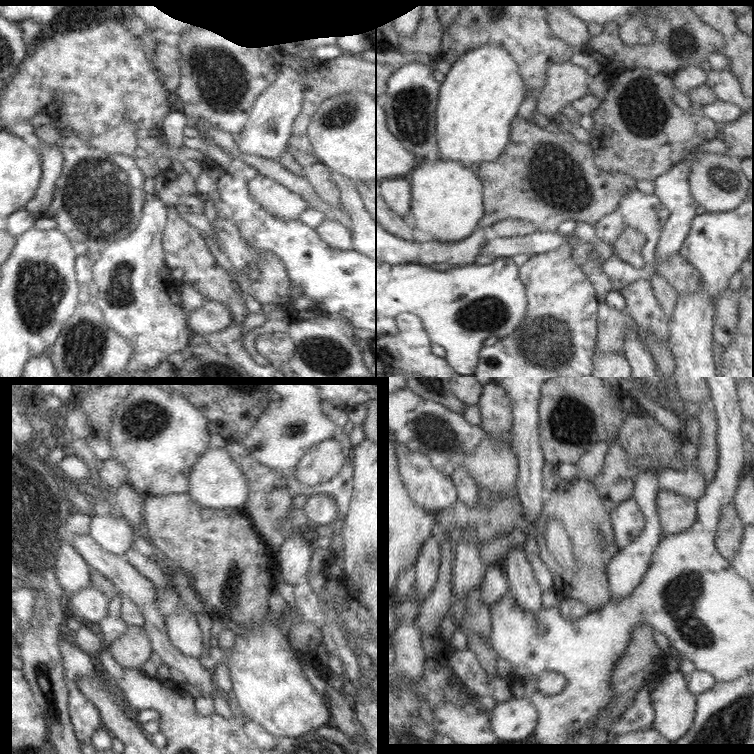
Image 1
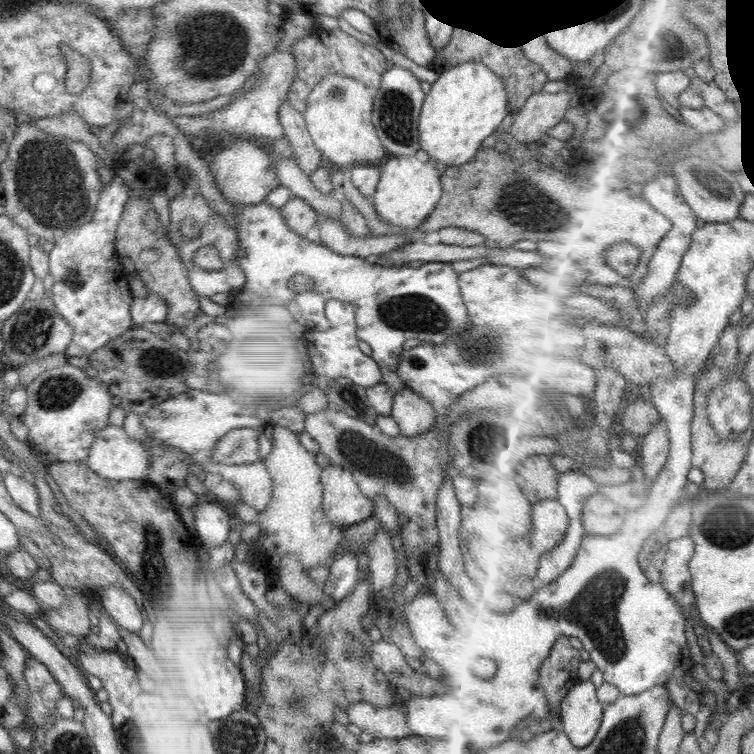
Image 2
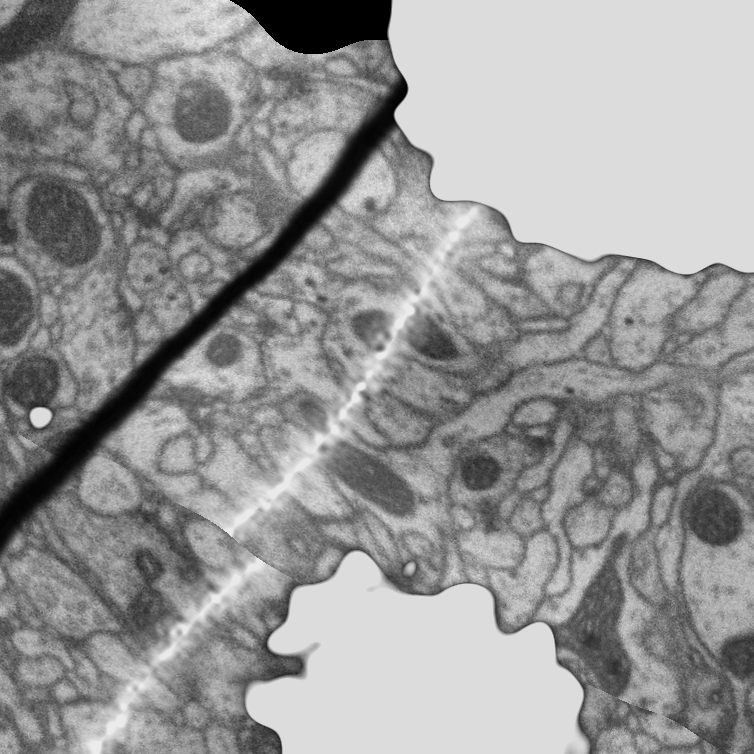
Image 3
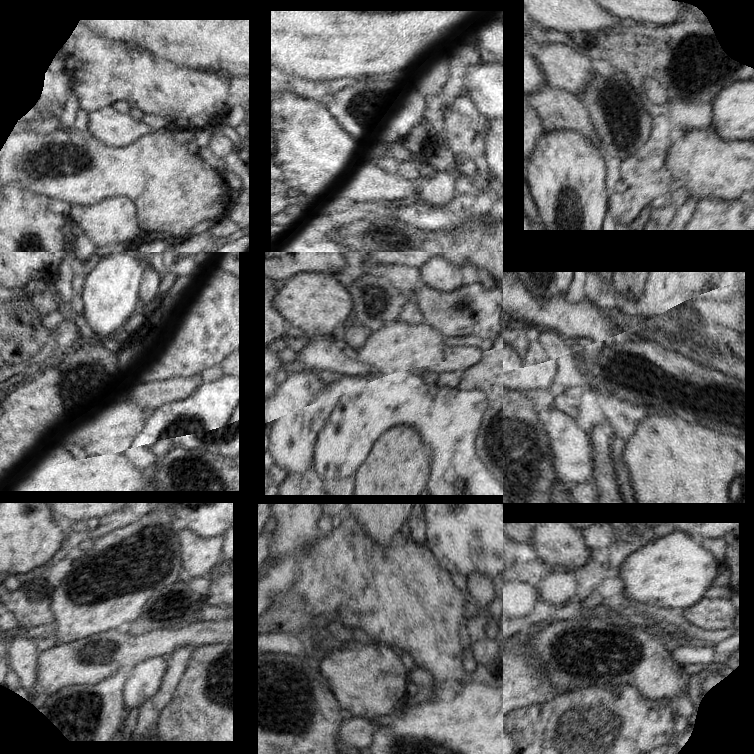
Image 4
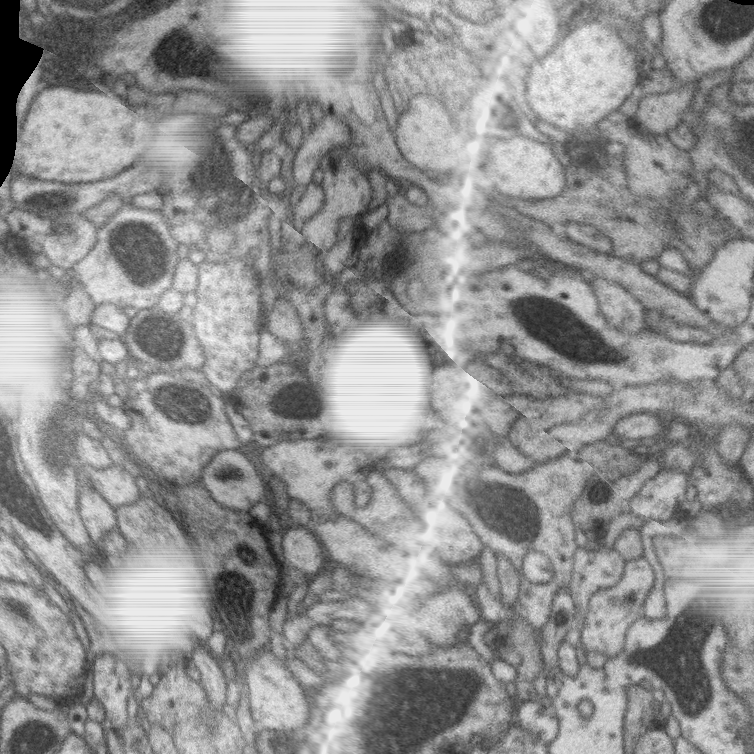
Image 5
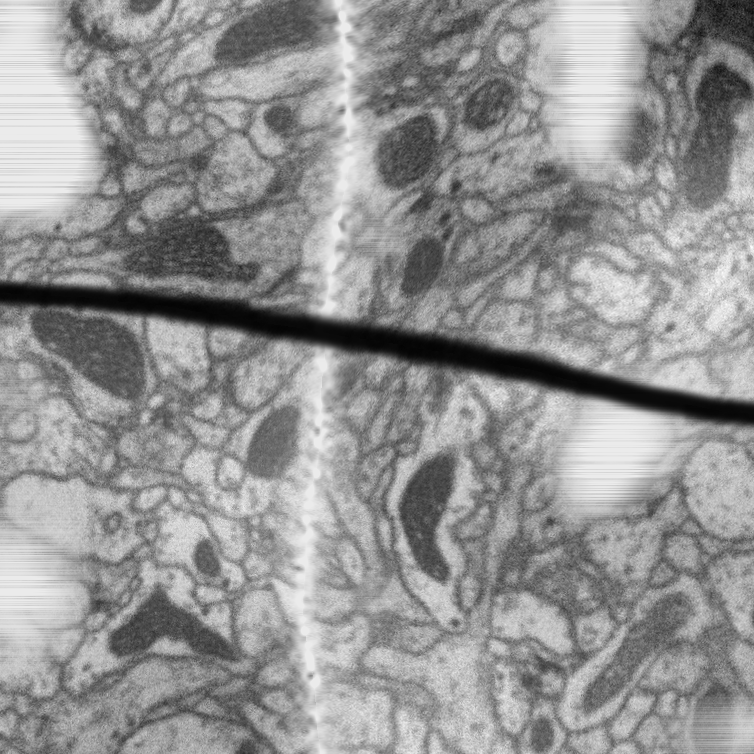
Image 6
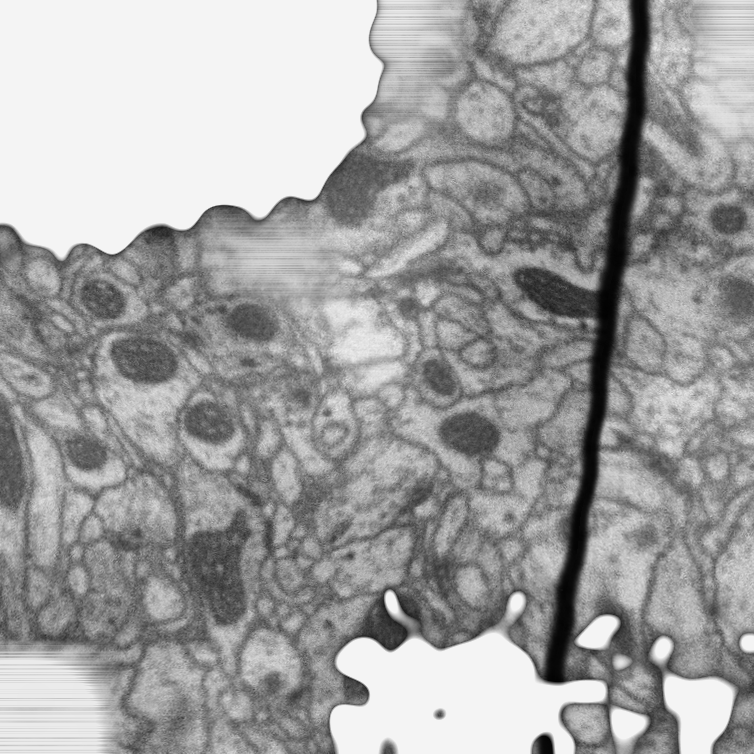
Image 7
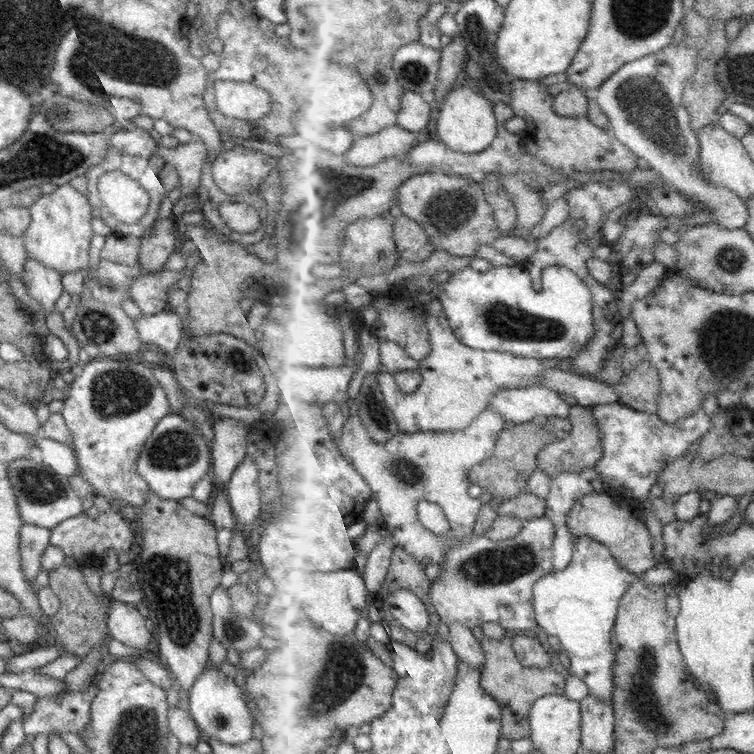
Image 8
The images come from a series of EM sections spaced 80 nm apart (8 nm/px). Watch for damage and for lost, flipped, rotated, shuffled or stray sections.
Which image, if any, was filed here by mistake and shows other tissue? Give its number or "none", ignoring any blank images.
4

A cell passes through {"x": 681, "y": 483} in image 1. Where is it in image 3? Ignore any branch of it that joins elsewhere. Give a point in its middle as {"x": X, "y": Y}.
{"x": 618, "y": 489}

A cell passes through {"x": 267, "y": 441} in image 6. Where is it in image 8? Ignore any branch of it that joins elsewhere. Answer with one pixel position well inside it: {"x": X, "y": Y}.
{"x": 434, "y": 467}

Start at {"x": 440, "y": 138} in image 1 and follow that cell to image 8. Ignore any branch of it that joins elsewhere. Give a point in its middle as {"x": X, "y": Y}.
{"x": 545, "y": 23}

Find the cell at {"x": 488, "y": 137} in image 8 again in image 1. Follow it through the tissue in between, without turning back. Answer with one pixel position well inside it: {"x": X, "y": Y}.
{"x": 448, "y": 201}

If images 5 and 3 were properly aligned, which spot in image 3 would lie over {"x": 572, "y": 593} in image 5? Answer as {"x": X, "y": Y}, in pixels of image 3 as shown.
{"x": 469, "y": 574}

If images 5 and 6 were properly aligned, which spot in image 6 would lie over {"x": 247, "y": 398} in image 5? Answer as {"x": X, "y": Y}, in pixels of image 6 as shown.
{"x": 428, "y": 212}

